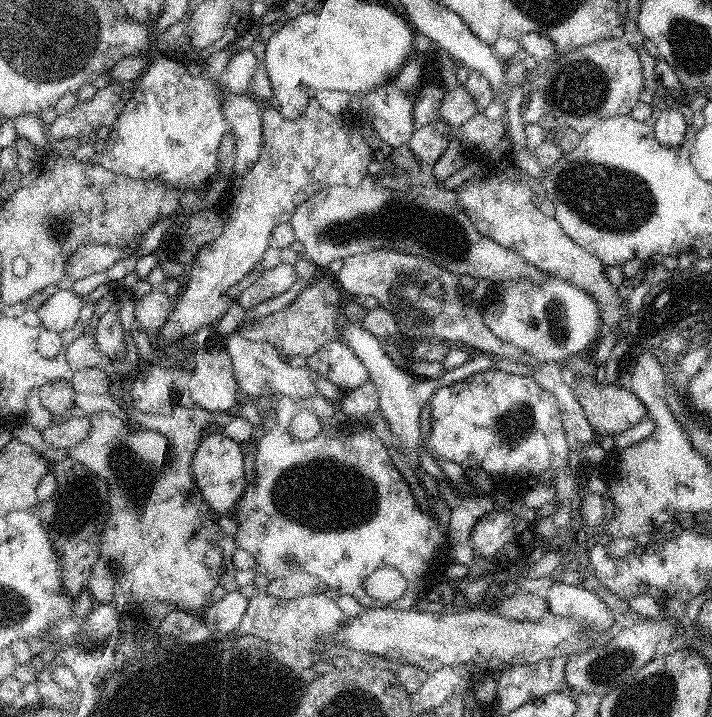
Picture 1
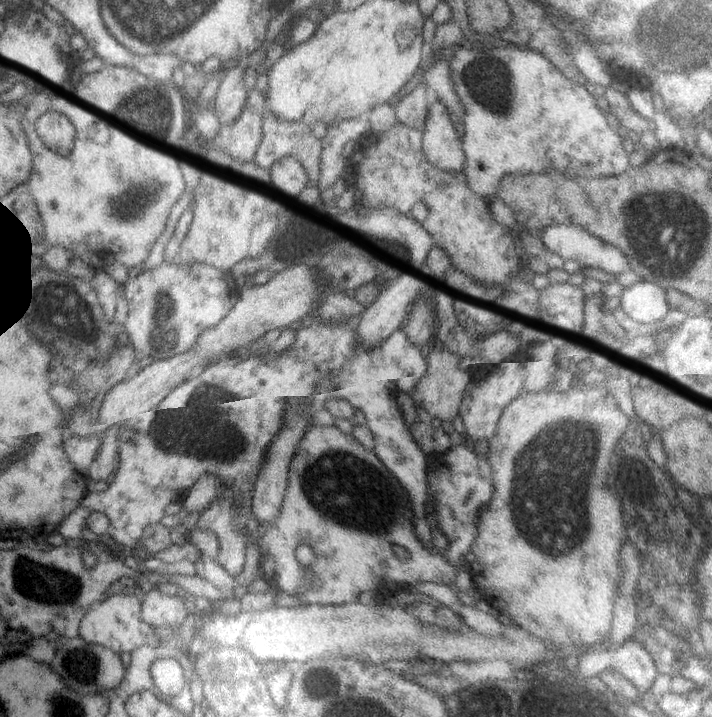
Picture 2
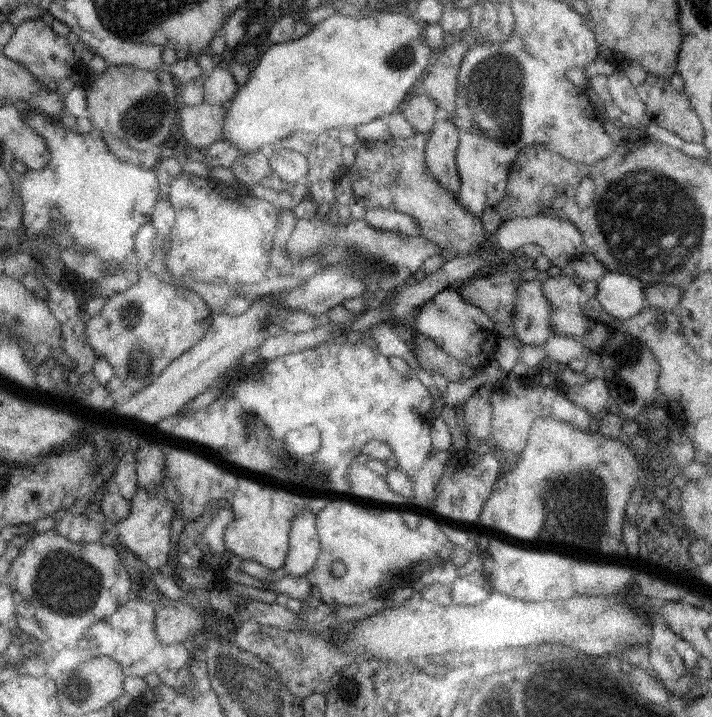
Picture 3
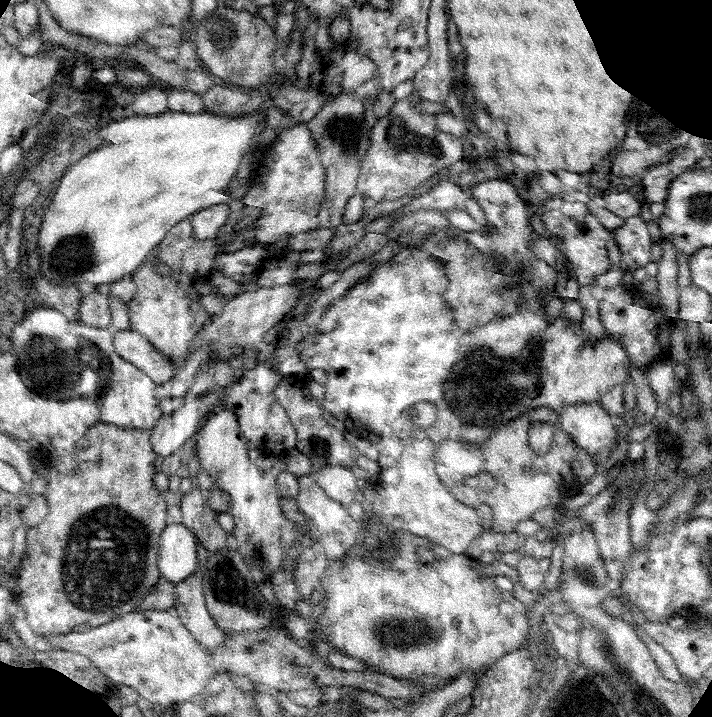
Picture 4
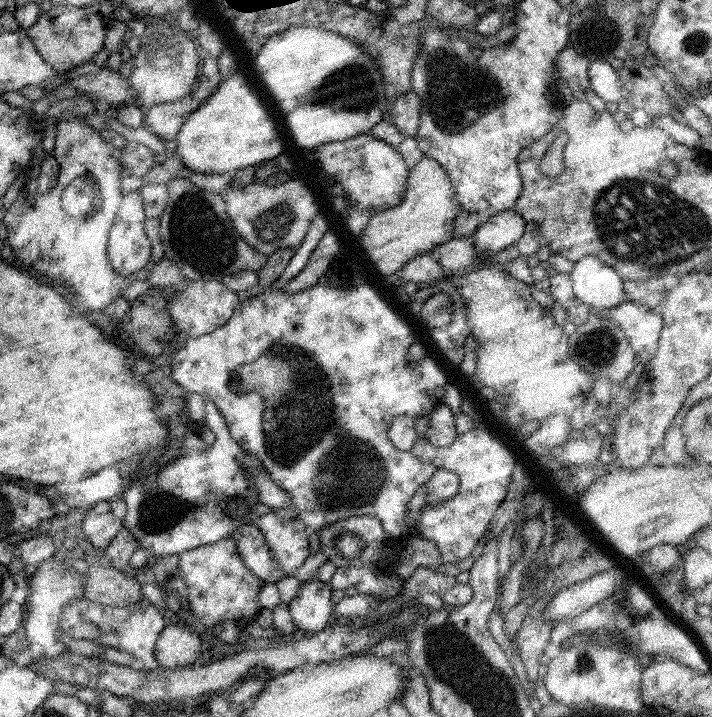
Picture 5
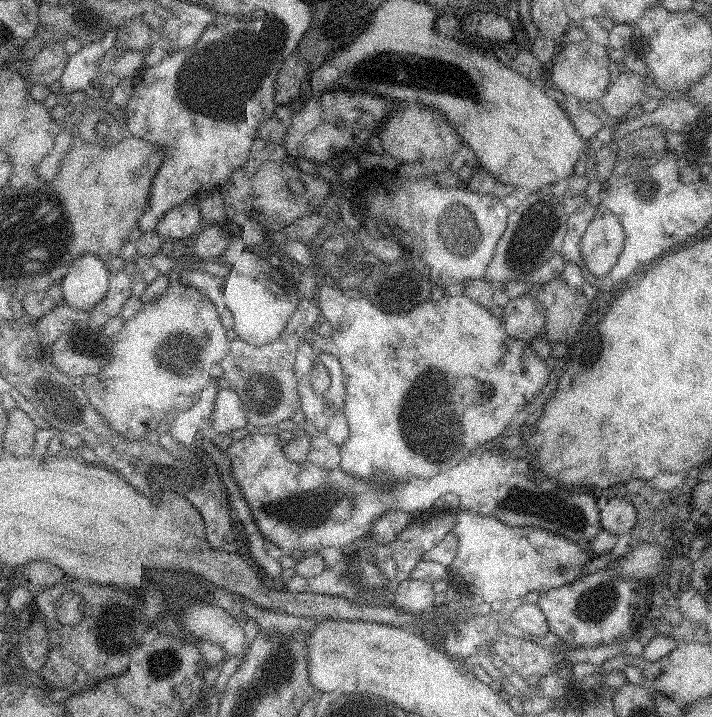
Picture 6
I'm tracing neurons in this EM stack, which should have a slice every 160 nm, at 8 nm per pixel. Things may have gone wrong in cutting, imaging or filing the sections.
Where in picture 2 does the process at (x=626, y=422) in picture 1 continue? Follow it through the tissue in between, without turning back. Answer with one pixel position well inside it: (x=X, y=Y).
(x=288, y=296)

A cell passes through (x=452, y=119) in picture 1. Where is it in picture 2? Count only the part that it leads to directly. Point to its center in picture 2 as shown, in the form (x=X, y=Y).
(x=241, y=139)

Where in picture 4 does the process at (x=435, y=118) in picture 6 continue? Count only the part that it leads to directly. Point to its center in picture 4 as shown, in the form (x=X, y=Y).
(x=210, y=219)

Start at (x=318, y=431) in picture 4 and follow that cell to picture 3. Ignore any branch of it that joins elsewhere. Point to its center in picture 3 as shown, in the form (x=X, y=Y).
(x=431, y=359)

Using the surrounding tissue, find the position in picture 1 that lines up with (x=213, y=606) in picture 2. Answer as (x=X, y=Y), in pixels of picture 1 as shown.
(x=478, y=612)

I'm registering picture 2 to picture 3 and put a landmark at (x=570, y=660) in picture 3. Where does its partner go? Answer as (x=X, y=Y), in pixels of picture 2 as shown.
(x=578, y=696)

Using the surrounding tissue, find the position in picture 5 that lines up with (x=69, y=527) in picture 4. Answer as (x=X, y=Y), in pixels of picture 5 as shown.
(x=629, y=172)

